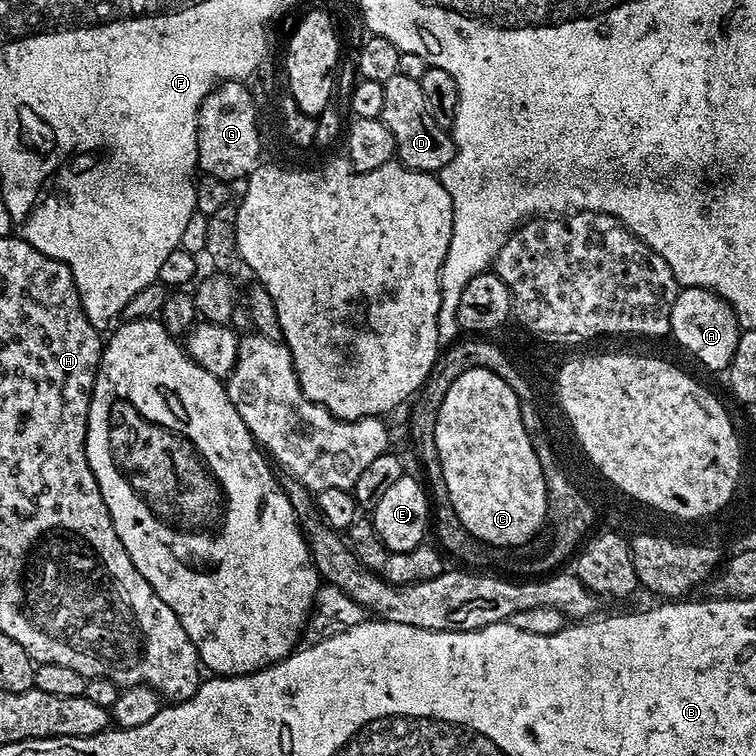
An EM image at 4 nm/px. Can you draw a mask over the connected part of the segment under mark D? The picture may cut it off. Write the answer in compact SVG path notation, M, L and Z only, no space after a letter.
M397 74L384 81L383 86L380 119L388 127L390 134L394 134L395 159L404 167L413 168L415 172L440 173L448 165L450 158L454 158L456 147L451 131L434 122L434 114L430 114L430 110L426 108L420 81Z

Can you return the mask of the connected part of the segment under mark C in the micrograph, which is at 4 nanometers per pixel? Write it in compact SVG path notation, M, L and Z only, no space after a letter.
M475 368L454 378L436 415L434 442L438 442L442 478L450 494L454 514L458 514L462 526L475 540L493 549L516 550L543 528L548 518L548 483L544 481L544 471L523 424L519 399L498 374L485 368Z

